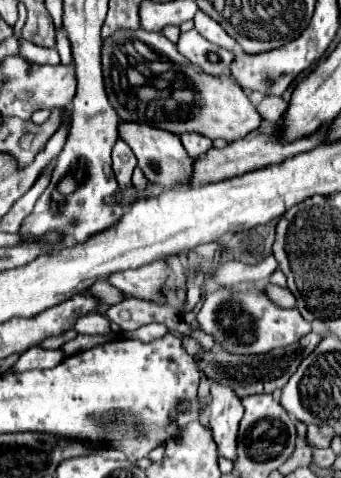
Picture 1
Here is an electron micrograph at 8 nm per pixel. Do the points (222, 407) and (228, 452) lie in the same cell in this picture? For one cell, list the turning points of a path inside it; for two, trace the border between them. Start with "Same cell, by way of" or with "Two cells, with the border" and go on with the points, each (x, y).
Same cell, by way of (214, 415), (229, 439)

